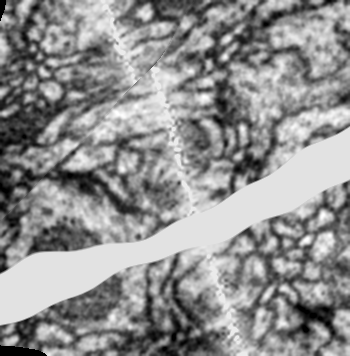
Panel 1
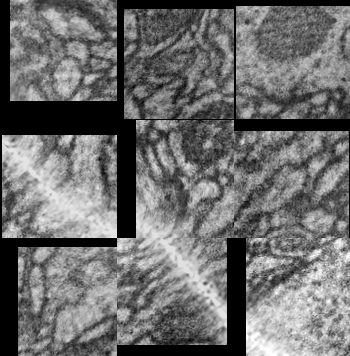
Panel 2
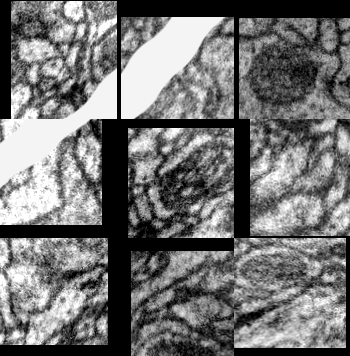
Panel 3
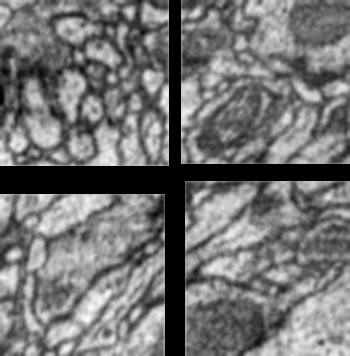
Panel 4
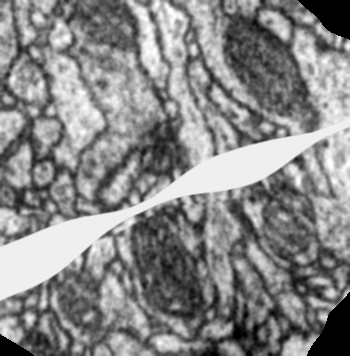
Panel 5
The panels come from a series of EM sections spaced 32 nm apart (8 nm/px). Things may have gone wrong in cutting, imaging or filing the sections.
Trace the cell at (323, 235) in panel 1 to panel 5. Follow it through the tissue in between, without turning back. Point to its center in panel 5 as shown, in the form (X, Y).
(17, 171)

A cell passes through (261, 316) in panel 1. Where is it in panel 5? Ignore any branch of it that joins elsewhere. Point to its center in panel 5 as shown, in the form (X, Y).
(11, 329)

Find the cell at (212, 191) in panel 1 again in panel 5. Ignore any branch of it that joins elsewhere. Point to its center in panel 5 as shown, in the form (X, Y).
(101, 248)

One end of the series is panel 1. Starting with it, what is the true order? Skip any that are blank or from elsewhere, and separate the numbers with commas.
1, 2, 3, 4, 5

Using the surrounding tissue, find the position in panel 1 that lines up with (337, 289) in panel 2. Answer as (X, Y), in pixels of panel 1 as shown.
(67, 16)

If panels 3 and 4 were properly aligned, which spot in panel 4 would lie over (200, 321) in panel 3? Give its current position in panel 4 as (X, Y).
(240, 276)

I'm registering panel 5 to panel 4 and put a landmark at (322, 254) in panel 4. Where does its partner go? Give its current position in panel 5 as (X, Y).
(287, 220)

